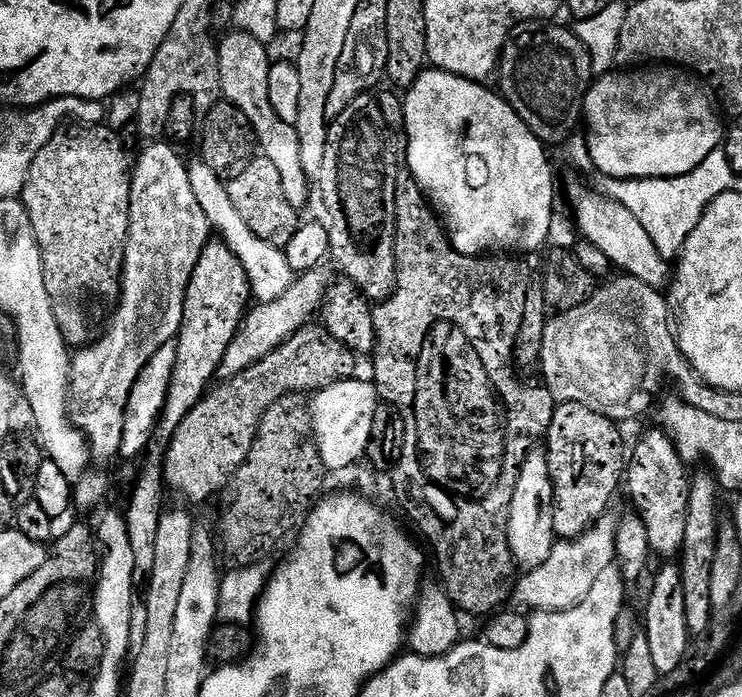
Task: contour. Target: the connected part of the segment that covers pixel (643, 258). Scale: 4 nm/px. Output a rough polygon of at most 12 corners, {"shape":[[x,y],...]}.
{"shape":[[568,188],[580,236],[625,275],[665,289],[672,266],[626,206]]}

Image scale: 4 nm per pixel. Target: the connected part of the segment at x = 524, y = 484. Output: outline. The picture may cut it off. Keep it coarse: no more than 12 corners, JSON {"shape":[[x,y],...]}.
{"shape":[[547,451],[530,452],[510,504],[512,558],[542,566],[558,542]]}

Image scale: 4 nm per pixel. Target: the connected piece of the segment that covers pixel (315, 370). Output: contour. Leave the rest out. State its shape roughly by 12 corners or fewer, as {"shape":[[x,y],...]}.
{"shape":[[298,329],[182,418],[164,482],[221,495],[278,398],[349,379],[357,357]]}

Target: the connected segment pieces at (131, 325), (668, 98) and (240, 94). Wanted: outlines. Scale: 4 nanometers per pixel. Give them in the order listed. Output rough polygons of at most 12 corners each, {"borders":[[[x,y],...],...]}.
{"borders":[[[168,144],[135,157],[120,302],[70,360],[68,419],[119,457],[210,239]],[[679,66],[605,72],[586,156],[613,180],[690,174],[726,128]],[[229,31],[218,47],[223,99],[298,210],[308,200],[295,127],[270,106],[269,49]]]}

